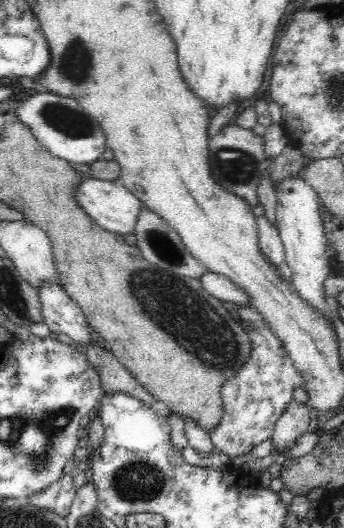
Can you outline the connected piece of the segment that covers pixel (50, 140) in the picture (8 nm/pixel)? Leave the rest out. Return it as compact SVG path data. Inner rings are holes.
M53 93L23 95L18 104L16 115L26 124L35 138L55 156L67 160L71 165L93 164L103 158L106 146L106 134L97 119L90 117L83 107L73 98Z

